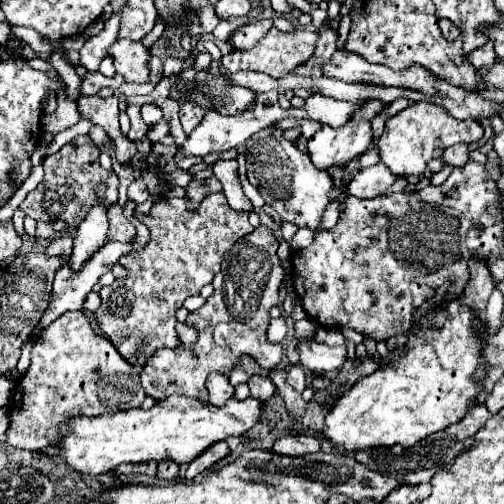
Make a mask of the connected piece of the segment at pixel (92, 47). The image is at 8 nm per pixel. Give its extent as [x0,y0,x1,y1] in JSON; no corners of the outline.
[80,12,120,74]

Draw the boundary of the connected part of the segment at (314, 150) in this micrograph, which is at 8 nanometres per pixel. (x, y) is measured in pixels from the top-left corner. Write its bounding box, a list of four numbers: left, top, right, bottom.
[308,112,372,172]

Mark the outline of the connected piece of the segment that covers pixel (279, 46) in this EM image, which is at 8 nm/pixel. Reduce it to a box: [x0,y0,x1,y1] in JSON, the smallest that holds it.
[222,26,318,78]

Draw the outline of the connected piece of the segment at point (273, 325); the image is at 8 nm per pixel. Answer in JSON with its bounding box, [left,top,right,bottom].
[267,317,287,342]

